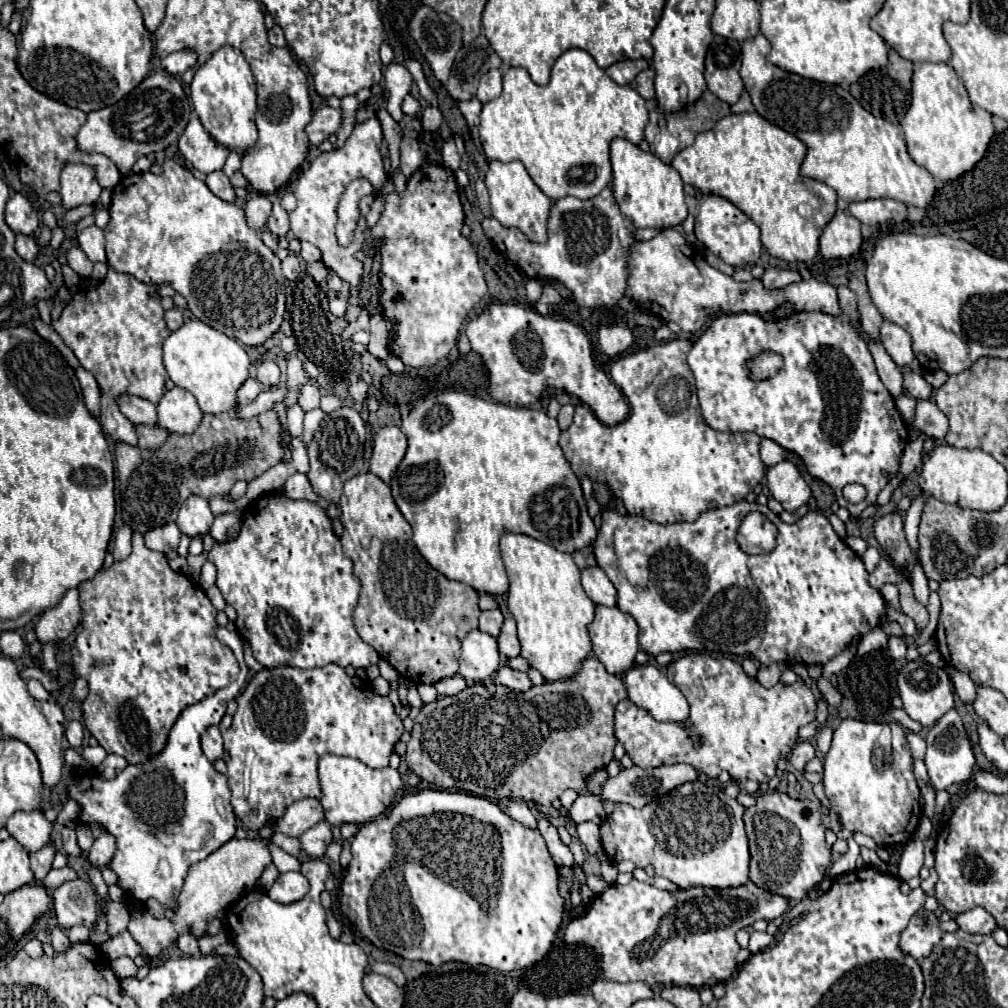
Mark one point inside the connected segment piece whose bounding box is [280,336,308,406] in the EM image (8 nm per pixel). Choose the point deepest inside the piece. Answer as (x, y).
(297, 375)

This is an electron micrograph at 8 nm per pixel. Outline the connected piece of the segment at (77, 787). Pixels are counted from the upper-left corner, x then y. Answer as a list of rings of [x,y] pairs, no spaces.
[[[218,628],[218,640],[234,652],[240,674],[230,686],[188,706],[174,722],[162,752],[142,764],[126,766],[124,772],[112,780],[102,780],[96,772],[88,770],[72,774],[64,786],[68,800],[76,800],[80,806],[80,824],[96,822],[116,838],[116,852],[110,868],[118,876],[118,886],[136,904],[146,904],[154,898],[164,908],[176,910],[178,890],[182,890],[188,868],[208,858],[236,834],[236,814],[230,806],[227,777],[216,771],[200,750],[200,734],[208,726],[220,724],[228,700],[240,694],[248,678],[240,636],[228,628]]]

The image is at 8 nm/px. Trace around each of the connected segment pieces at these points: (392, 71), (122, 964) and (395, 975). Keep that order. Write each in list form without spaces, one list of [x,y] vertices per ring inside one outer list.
[[[390,64],[384,72],[384,80],[386,80],[386,88],[390,92],[390,100],[388,100],[388,112],[390,116],[400,122],[402,120],[402,110],[400,110],[400,104],[404,100],[404,96],[410,92],[410,86],[414,82],[412,74],[408,72],[406,66],[402,64]]]
[[[118,958],[112,962],[112,970],[116,970],[118,978],[126,978],[126,976],[136,976],[138,968],[131,958]]]
[[[374,962],[370,966],[370,970],[376,974],[382,974],[382,976],[388,976],[392,982],[396,982],[396,986],[404,986],[404,982],[406,982],[402,970],[392,962]]]

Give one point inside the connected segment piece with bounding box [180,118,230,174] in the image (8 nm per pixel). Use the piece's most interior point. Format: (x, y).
(197, 146)

